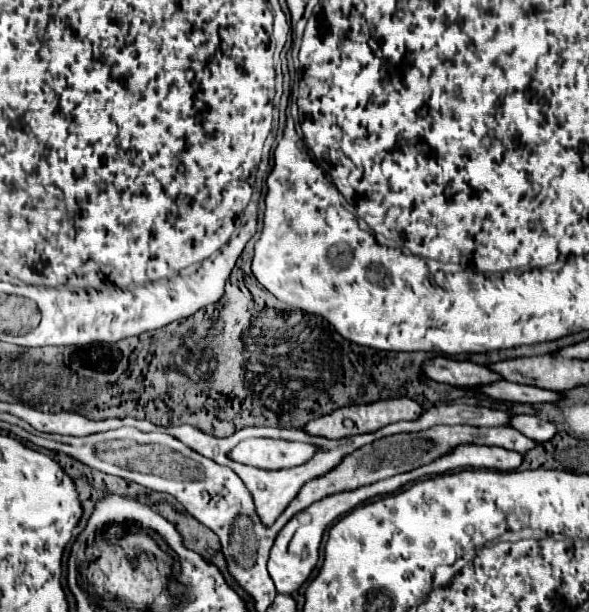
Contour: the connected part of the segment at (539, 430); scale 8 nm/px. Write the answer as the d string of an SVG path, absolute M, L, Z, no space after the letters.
M514 416L514 426L528 438L536 438L536 442L548 442L558 434L558 426L540 418L540 416Z

